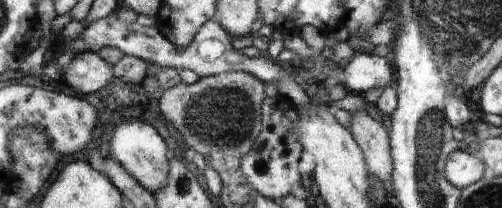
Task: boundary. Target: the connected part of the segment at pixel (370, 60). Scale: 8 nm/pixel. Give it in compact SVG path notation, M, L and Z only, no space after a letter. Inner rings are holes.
M372 52L354 54L344 71L344 86L349 92L363 94L367 90L385 89L392 82L389 60Z

